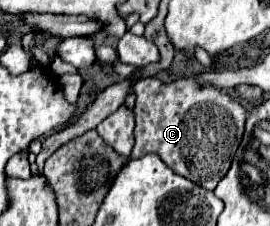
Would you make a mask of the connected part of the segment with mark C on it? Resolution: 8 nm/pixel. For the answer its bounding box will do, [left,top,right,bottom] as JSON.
[131,77,247,191]

